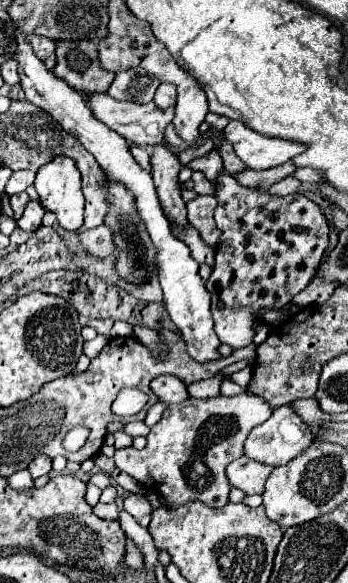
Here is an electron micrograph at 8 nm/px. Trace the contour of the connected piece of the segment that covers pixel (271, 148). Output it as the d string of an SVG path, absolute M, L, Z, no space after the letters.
M229 120L225 126L225 138L233 144L237 156L251 170L265 170L273 166L281 166L289 162L293 156L307 150L305 144L263 136L251 128L247 128L241 120Z

